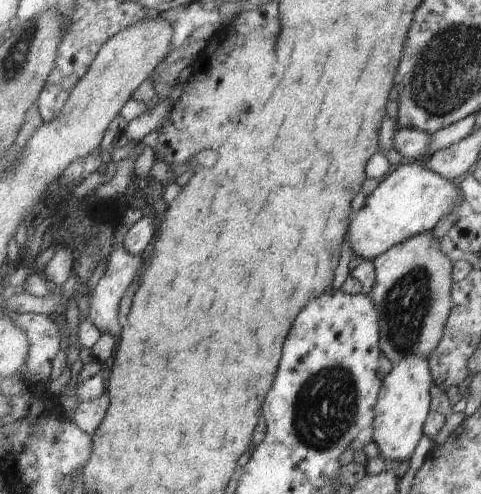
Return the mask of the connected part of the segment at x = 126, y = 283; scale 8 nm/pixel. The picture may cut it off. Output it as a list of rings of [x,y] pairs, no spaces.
[[[130,206],[123,212],[122,224],[114,234],[111,246],[113,246],[113,254],[110,254],[107,266],[105,267],[105,274],[100,278],[95,288],[91,291],[90,302],[90,322],[102,333],[109,332],[113,336],[119,336],[121,332],[121,319],[119,316],[119,304],[127,292],[127,288],[133,284],[137,272],[141,268],[143,258],[141,254],[131,254],[127,252],[124,246],[124,238],[126,232],[137,222],[144,213],[143,208],[132,209]]]

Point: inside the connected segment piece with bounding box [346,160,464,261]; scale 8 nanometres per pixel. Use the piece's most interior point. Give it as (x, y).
(411, 200)

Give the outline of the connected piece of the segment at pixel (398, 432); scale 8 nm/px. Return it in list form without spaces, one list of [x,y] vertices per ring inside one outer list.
[[[407,356],[393,366],[393,370],[386,376],[382,392],[375,407],[375,422],[372,426],[371,440],[378,447],[385,462],[403,462],[416,456],[416,449],[424,437],[424,426],[431,410],[431,386],[434,384],[431,368],[427,357]]]

